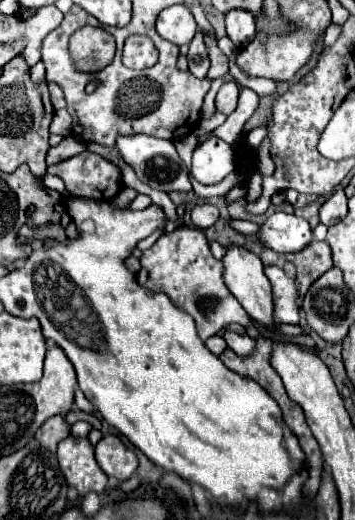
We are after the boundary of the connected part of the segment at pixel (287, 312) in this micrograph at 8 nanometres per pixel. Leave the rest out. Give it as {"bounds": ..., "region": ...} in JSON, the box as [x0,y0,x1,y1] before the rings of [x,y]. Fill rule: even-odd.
{"bounds":[265,267,299,323],"region":[[[265,267],[265,275],[273,285],[275,317],[279,323],[299,323],[297,283],[281,267]]]}

